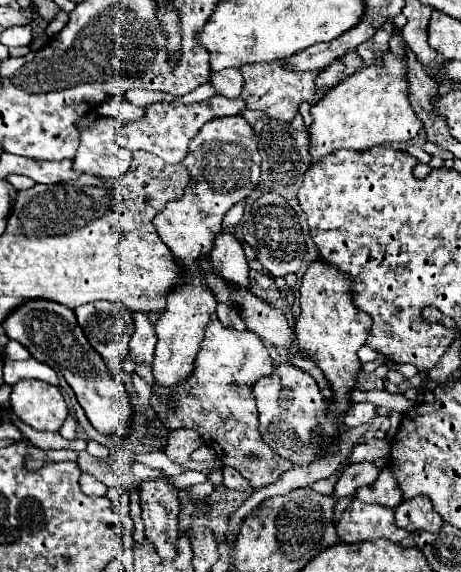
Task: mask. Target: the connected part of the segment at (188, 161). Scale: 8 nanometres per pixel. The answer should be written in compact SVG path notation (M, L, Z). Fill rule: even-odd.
M242 115L212 119L198 131L182 163L186 165L192 183L188 183L180 199L166 203L166 207L152 221L156 233L170 247L182 269L182 281L176 285L176 289L172 289L172 293L168 293L166 309L156 323L158 351L154 357L154 381L162 393L162 399L168 399L172 389L192 375L194 359L204 337L204 327L210 321L210 313L216 309L216 299L204 281L200 259L210 255L214 239L222 231L222 219L226 211L232 205L248 199L258 187L258 133L254 133L252 125L248 125Z

